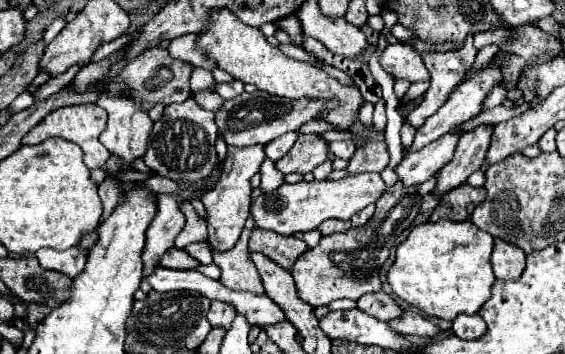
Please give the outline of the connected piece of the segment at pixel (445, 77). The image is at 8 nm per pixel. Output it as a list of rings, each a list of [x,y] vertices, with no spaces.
[[[472,34],[467,36],[466,44],[458,50],[422,52],[422,60],[424,60],[432,80],[430,80],[430,88],[424,94],[424,100],[420,102],[420,106],[414,108],[406,116],[408,124],[412,124],[414,128],[422,126],[424,120],[428,116],[432,116],[434,110],[438,110],[446,102],[450,90],[464,78],[466,70],[472,66],[476,52],[478,50],[472,44]]]

